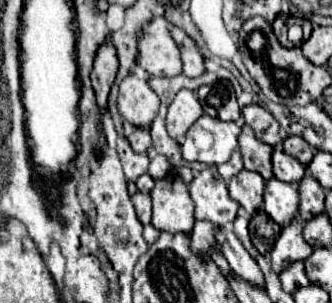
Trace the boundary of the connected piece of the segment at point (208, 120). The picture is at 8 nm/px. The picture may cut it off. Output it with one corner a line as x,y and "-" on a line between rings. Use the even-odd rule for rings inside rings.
208,114
200,116
182,144
182,158
204,164
228,162
232,152
238,148
240,126
236,122
222,122

